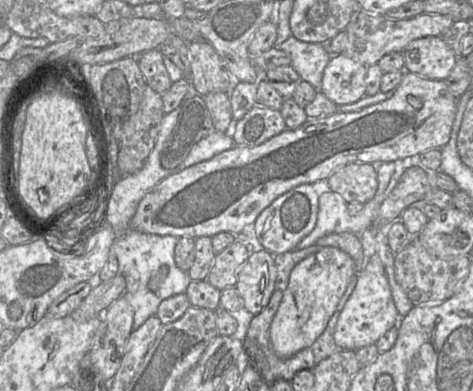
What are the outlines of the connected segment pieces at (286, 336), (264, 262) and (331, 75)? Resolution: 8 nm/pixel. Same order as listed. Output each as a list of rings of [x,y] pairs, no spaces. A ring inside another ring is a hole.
[[[322,247],[292,269],[281,303],[270,325],[270,342],[278,357],[289,358],[305,348],[311,348],[326,329],[355,273],[354,260],[336,247]]]
[[[266,250],[251,253],[238,270],[235,284],[243,308],[253,315],[260,313],[275,290],[276,277],[273,254]]]
[[[343,54],[333,55],[324,69],[322,92],[337,106],[355,103],[366,96],[367,67]]]

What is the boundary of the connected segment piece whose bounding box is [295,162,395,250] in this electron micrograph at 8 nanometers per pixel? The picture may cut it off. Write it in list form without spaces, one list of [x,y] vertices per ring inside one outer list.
[[[383,162],[377,166],[377,179],[378,179],[378,188],[373,199],[364,204],[362,211],[355,217],[351,217],[347,212],[347,203],[344,199],[333,192],[321,192],[319,195],[318,201],[318,214],[317,221],[314,229],[310,234],[305,236],[296,246],[295,249],[305,249],[311,245],[315,245],[321,237],[324,237],[329,234],[350,232],[355,234],[358,238],[366,230],[370,229],[372,226],[376,226],[376,215],[379,211],[379,208],[385,198],[388,195],[385,195],[385,190],[389,184],[389,181],[395,171],[394,162]]]

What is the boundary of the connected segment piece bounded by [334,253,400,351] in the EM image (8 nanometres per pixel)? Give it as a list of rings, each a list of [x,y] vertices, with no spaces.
[[[375,253],[359,272],[356,286],[340,313],[334,332],[335,343],[338,350],[359,350],[375,344],[388,330],[398,327],[399,321],[400,315],[392,297],[384,264]]]

